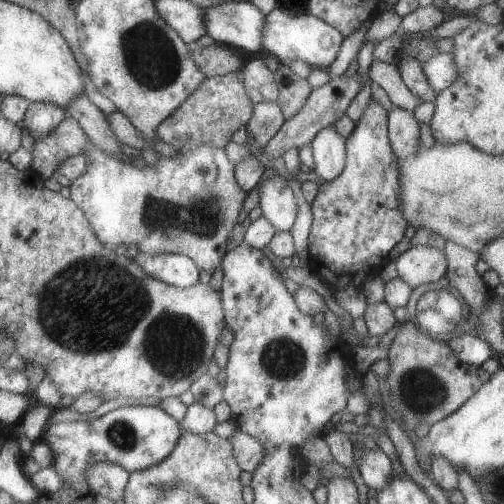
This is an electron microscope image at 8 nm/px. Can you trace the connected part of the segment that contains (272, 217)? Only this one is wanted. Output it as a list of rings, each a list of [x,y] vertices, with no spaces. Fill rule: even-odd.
[[[284,174],[270,176],[260,184],[258,190],[262,216],[277,231],[290,231],[298,216],[298,206],[292,189]]]

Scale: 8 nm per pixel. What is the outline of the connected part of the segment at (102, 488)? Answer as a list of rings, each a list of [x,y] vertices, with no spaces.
[[[99,462],[90,465],[86,478],[82,479],[95,494],[109,498],[114,502],[124,500],[124,490],[128,484],[129,472],[119,464]]]

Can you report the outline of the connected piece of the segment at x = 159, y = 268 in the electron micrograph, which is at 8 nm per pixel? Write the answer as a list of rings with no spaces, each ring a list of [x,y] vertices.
[[[162,253],[157,255],[140,254],[133,259],[138,266],[151,277],[157,278],[169,285],[188,288],[200,280],[201,271],[196,262],[186,255],[176,253]]]

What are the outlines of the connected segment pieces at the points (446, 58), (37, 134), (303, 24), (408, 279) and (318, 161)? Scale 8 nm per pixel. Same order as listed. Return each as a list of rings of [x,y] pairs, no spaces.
[[[450,53],[436,54],[421,67],[428,84],[438,93],[458,80],[458,68],[454,56]]]
[[[31,102],[19,125],[24,130],[28,130],[34,142],[38,142],[40,138],[48,136],[48,133],[52,132],[52,129],[56,128],[67,116],[68,113],[65,110],[54,104]]]
[[[281,8],[273,9],[266,15],[266,24],[262,30],[262,46],[282,62],[302,60],[312,69],[328,68],[336,60],[338,50],[345,39],[344,34],[331,24],[310,13],[289,16]]]
[[[412,245],[395,264],[399,277],[413,289],[420,284],[438,282],[447,272],[444,251],[432,246]]]
[[[334,125],[326,126],[316,134],[312,140],[312,152],[314,157],[314,171],[320,178],[330,182],[338,178],[346,166],[346,138],[335,130]]]

